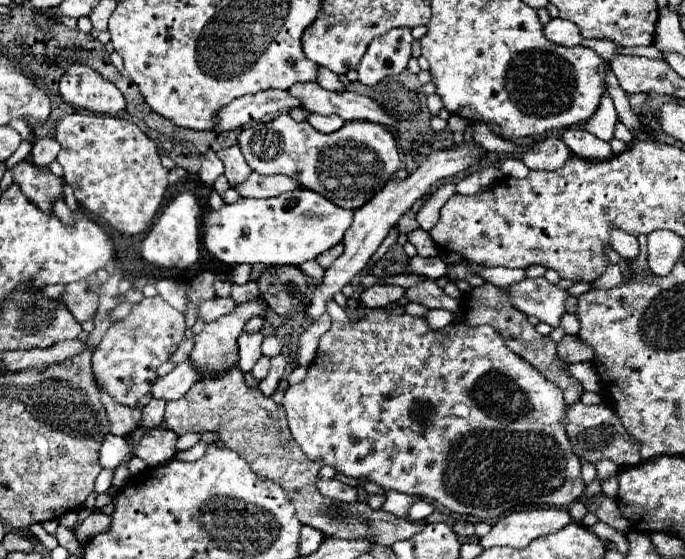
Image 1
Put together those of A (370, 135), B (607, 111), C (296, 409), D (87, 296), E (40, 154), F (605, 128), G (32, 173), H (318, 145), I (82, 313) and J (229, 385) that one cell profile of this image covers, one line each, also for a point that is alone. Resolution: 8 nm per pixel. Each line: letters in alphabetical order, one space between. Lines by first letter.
A H
B F
C
D I
E
G
J

